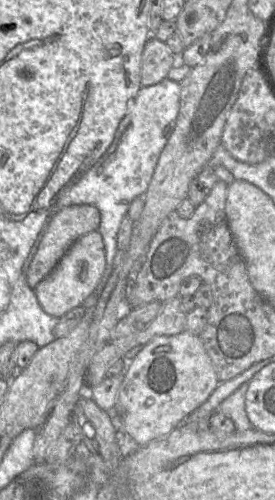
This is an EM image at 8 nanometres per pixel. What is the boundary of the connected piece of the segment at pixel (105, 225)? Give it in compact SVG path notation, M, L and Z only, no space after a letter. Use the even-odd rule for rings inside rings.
M169 78L152 86L142 86L131 101L106 152L56 198L56 202L60 202L62 207L77 204L94 205L101 215L98 231L104 241L106 268L99 285L82 304L87 312L96 306L112 272L118 250L117 233L120 223L127 216L131 202L144 195L148 189L160 154L175 128L180 109L180 94L180 83Z

